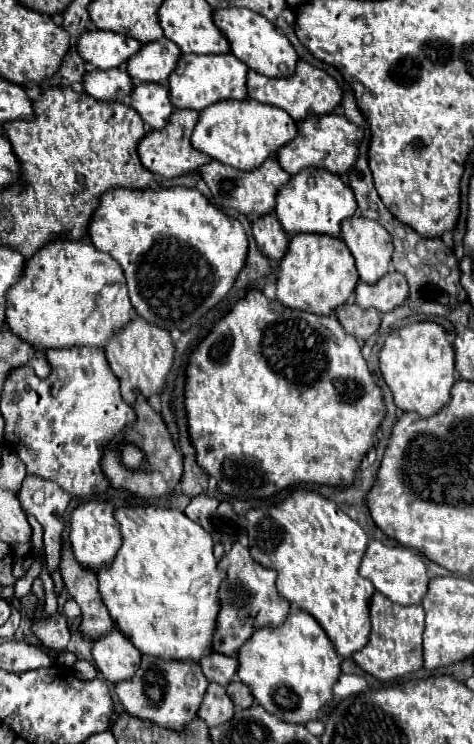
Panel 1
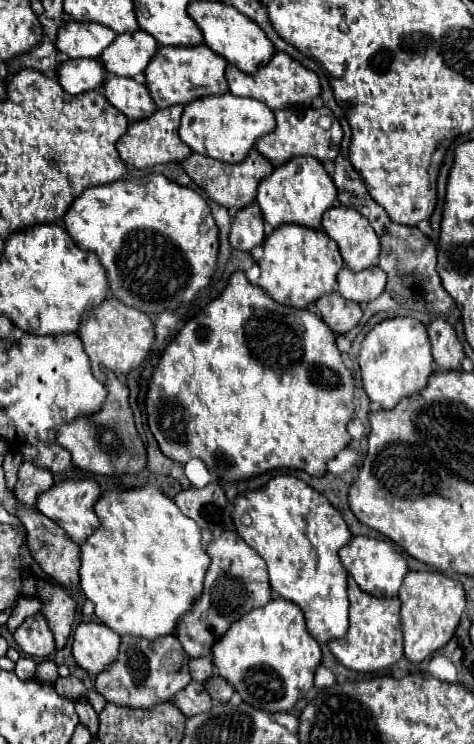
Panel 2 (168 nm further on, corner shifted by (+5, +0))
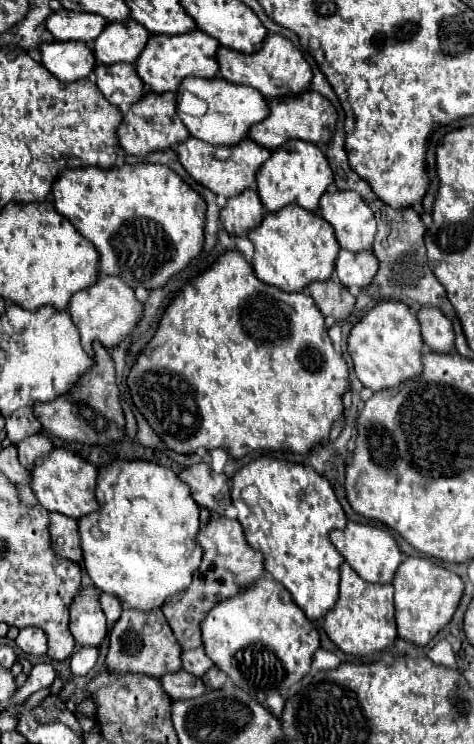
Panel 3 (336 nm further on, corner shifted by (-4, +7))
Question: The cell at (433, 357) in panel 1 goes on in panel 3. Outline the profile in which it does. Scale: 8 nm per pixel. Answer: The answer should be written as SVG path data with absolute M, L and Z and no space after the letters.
M381 301L351 329L349 351L357 377L367 389L383 391L399 387L423 371L423 337L419 319L403 301Z

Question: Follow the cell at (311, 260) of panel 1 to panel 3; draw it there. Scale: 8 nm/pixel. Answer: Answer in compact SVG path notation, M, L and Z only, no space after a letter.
M287 205L277 213L267 213L259 231L251 231L249 239L255 245L253 269L257 279L287 293L303 291L309 283L315 281L329 281L341 251L333 227L321 215L311 213L299 205Z

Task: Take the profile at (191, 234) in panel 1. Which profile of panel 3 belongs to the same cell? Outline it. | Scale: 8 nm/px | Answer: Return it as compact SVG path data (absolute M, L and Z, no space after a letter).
M123 165L107 171L99 167L63 171L59 183L55 183L55 209L67 217L77 231L89 239L101 257L101 275L121 277L129 287L145 287L147 291L163 287L173 275L181 273L193 259L197 259L205 245L205 213L207 205L203 197L191 189L173 169L165 165Z

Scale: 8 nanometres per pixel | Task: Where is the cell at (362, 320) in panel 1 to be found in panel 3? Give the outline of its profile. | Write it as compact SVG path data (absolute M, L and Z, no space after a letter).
M335 279L311 283L309 293L321 313L333 317L335 321L345 321L355 309L355 295Z

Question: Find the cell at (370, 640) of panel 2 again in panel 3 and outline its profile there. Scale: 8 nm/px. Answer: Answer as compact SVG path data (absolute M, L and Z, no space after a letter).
M343 563L339 603L325 615L325 631L343 653L351 655L373 655L393 645L399 639L395 623L393 585L367 583L359 575L355 575L355 571L347 563Z

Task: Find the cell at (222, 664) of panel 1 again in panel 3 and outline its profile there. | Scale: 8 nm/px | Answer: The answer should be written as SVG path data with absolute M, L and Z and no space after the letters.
M197 647L197 649L191 649L191 651L183 651L183 669L185 671L201 677L211 667L213 667L213 663L211 663L211 659L207 659L203 647Z

